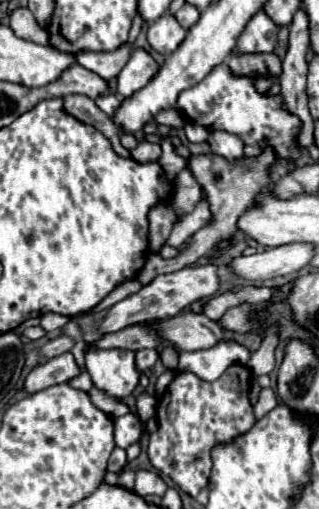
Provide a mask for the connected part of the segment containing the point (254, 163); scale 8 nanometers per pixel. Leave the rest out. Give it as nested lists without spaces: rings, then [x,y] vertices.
[[[265,151],[261,157],[257,159],[241,159],[241,161],[233,161],[229,163],[227,159],[219,157],[219,155],[213,155],[213,153],[207,153],[207,155],[193,155],[189,159],[189,169],[193,171],[197,183],[205,189],[207,193],[207,199],[209,199],[209,209],[211,209],[211,221],[201,227],[193,237],[191,237],[191,243],[179,251],[177,257],[173,259],[163,259],[159,253],[155,255],[149,255],[145,265],[141,267],[139,271],[139,281],[143,285],[147,285],[149,281],[153,281],[157,275],[163,275],[163,273],[171,273],[171,271],[177,271],[177,269],[183,269],[191,263],[195,263],[199,257],[207,255],[217,243],[225,241],[225,239],[231,239],[235,233],[237,233],[237,217],[253,203],[255,195],[259,191],[263,191],[269,183],[269,167],[275,163],[275,157],[271,151]]]

